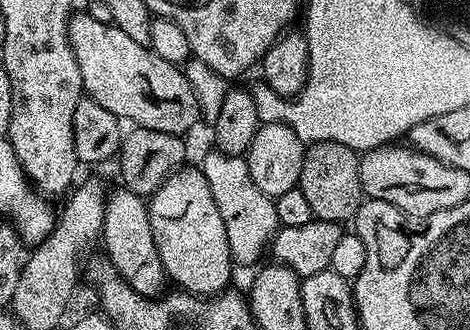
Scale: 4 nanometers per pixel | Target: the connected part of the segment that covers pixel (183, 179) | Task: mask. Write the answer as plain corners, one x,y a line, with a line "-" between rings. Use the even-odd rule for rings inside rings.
181,165
168,175
164,182
147,199
150,228
154,232
154,244
158,244
158,256
164,265
164,273
177,282
181,291
207,296
229,289
234,261
227,243
226,225
214,204
210,186
200,168

